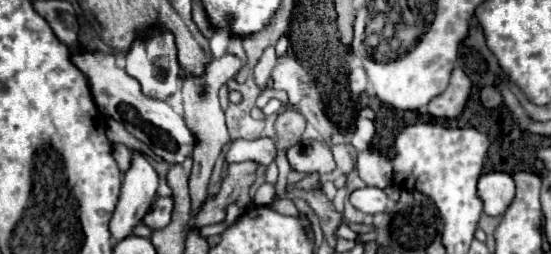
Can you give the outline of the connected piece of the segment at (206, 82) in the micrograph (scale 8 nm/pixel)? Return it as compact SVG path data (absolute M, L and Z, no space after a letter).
M224 55L222 59L212 59L208 63L208 71L204 71L204 75L200 79L184 79L184 89L182 89L182 93L184 93L184 119L186 119L188 127L190 127L190 131L200 139L196 151L192 153L192 159L194 159L194 169L192 169L192 179L190 179L192 215L196 215L200 211L200 207L206 203L206 199L208 199L208 181L210 181L212 167L214 167L222 147L226 143L230 143L224 111L220 109L220 103L218 103L218 89L220 89L220 85L230 81L240 69L242 69L240 59L236 59L232 55Z

